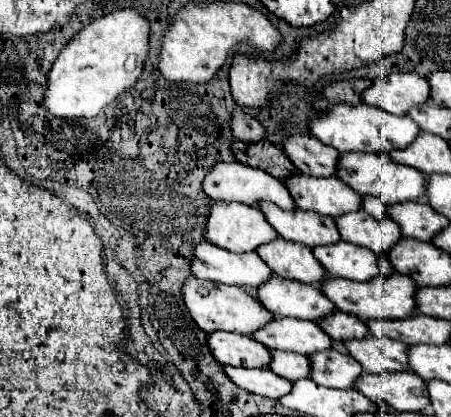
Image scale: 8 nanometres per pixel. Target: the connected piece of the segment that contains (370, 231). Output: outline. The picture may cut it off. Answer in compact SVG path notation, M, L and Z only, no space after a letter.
M364 210L338 216L336 226L340 228L340 238L344 242L352 242L352 244L370 248L376 254L388 252L396 244L396 240L402 238L400 228L394 220L390 220L390 218L378 220L370 214L366 214Z

